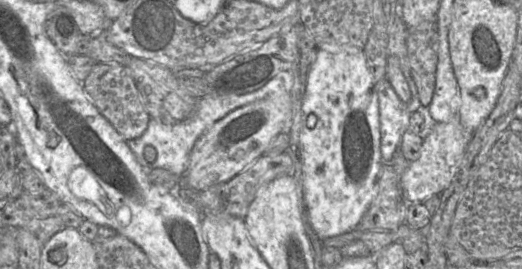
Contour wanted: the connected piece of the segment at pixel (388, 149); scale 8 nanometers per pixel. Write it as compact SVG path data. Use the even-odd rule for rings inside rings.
M384 77L375 84L380 122L380 151L384 162L391 161L399 150L403 133L409 127L406 104Z

